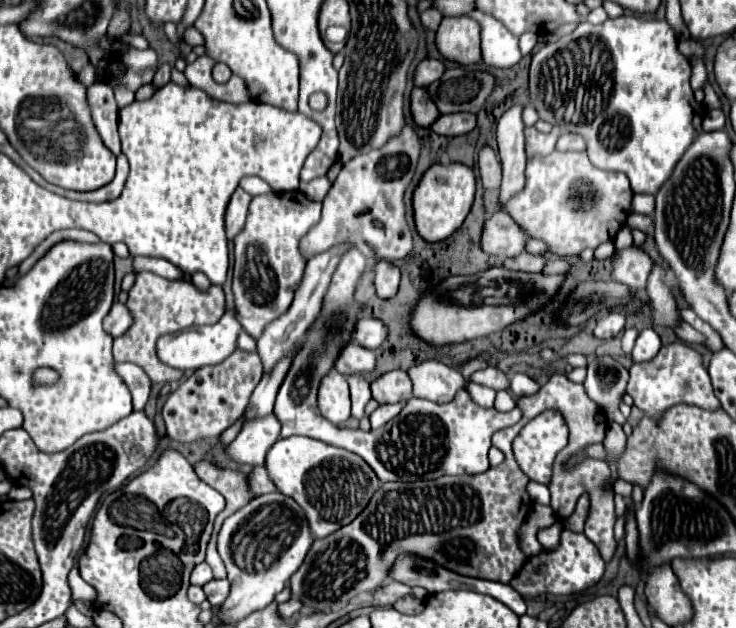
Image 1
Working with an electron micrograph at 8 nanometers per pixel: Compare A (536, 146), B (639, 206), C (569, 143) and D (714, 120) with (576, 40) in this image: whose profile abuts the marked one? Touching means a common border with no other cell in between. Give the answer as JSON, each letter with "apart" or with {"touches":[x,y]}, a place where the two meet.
{"A":{"touches":[559,127]},"B":{"touches":[643,194]},"C":{"touches":[581,135]},"D":{"touches":[701,122]}}

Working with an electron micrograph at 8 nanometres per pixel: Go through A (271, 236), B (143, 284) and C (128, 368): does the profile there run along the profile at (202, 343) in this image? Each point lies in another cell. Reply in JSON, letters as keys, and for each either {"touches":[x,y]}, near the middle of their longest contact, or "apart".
{"A":{"touches":[237,319]},"B":{"touches":[177,332]},"C":"apart"}

